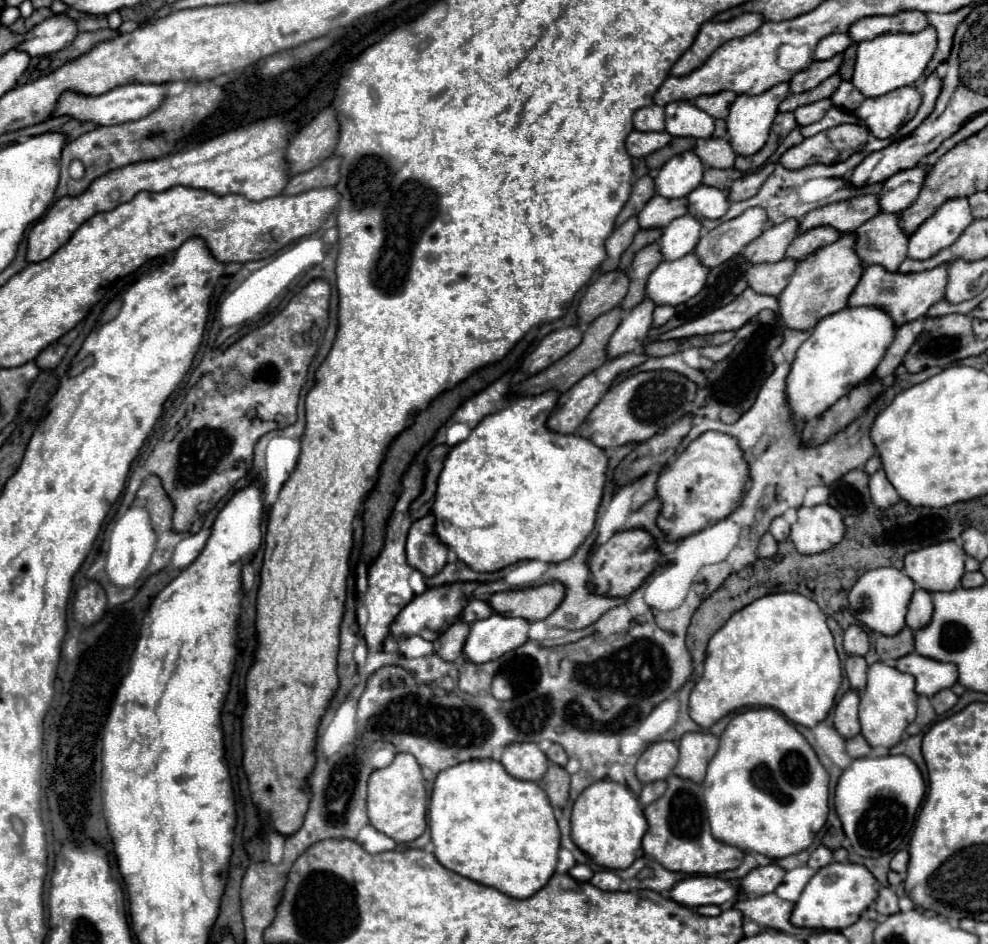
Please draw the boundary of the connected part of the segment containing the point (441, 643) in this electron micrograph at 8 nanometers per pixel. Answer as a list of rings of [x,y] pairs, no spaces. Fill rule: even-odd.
[[[455,622],[453,626],[449,626],[449,630],[435,640],[437,656],[441,656],[447,662],[455,662],[463,654],[463,644],[467,634],[469,634],[469,624],[465,622]]]

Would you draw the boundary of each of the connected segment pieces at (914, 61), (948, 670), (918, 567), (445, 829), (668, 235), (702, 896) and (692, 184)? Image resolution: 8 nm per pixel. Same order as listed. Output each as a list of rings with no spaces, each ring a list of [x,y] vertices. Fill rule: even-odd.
[[[929,26],[917,34],[885,34],[877,36],[877,40],[859,42],[857,62],[851,82],[867,98],[877,98],[891,90],[911,86],[927,68],[935,48],[937,48],[937,34]]]
[[[911,652],[895,662],[899,672],[909,672],[915,676],[915,692],[921,696],[935,696],[937,692],[951,688],[957,682],[957,666],[945,664],[933,658],[925,658],[917,652]]]
[[[953,540],[909,552],[903,572],[927,592],[953,592],[965,574],[965,552]]]
[[[469,760],[443,770],[433,784],[429,797],[428,828],[435,846],[435,858],[451,872],[473,882],[493,886],[513,898],[529,898],[541,890],[555,874],[559,854],[559,828],[555,808],[549,804],[543,788],[509,776],[495,760]]]
[[[685,214],[673,220],[663,230],[663,236],[659,238],[663,260],[669,260],[669,262],[679,260],[689,252],[693,252],[695,244],[699,242],[699,232],[701,232],[701,222],[691,214]]]
[[[691,876],[675,884],[669,896],[677,904],[687,908],[705,906],[705,904],[723,906],[727,902],[735,904],[739,900],[739,888],[733,886],[729,880],[721,880],[713,876]]]
[[[693,152],[673,156],[655,178],[655,192],[663,198],[685,198],[701,184],[703,164]]]

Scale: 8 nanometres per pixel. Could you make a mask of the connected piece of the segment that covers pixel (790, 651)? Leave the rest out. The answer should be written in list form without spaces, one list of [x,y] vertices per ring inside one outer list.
[[[795,592],[767,594],[735,612],[709,640],[705,672],[697,680],[689,698],[691,718],[707,730],[733,710],[745,706],[769,706],[785,714],[793,724],[813,728],[823,722],[833,708],[835,694],[841,686],[841,662],[833,644],[833,634],[825,620],[825,614],[813,600]]]

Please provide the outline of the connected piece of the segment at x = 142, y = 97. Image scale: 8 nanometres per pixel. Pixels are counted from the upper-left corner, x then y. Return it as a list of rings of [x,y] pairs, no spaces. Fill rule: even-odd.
[[[125,84],[111,92],[105,92],[101,96],[85,96],[75,90],[67,90],[59,96],[57,106],[53,110],[53,118],[69,116],[69,118],[75,118],[81,122],[93,122],[99,126],[121,124],[125,120],[139,120],[141,116],[147,116],[149,112],[153,112],[153,108],[157,108],[157,104],[161,104],[161,100],[165,96],[163,88],[165,88],[163,84]]]

